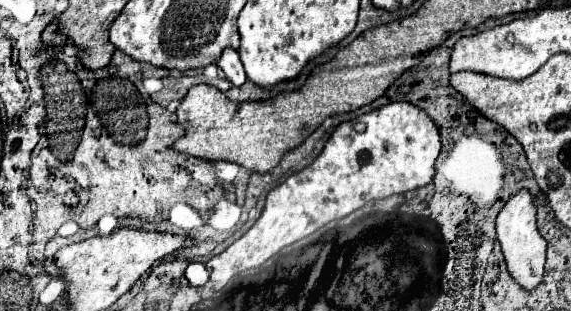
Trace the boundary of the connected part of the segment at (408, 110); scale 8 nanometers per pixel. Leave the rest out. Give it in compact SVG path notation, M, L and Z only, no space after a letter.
M405 101L387 103L381 109L361 115L359 121L341 123L329 137L323 153L309 167L287 177L279 187L269 191L265 209L261 217L255 221L255 225L233 245L229 245L223 253L207 261L207 269L211 273L209 281L213 283L213 289L219 291L231 281L231 277L247 269L261 267L283 247L295 243L295 233L317 231L321 227L321 203L371 203L395 193L405 193L405 191L425 187L427 183L431 183L435 175L435 159L439 151L441 151L441 141L439 141L439 131L435 123L429 119L429 115L423 109Z

